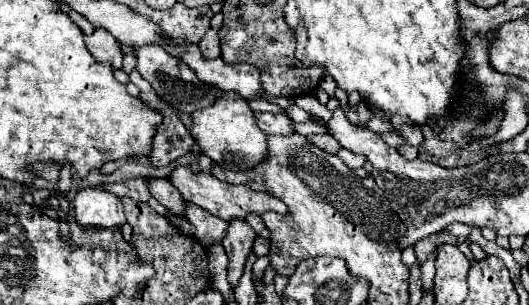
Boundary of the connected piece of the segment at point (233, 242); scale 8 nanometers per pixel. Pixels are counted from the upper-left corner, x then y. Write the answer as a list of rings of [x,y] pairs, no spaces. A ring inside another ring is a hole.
[[[232,221],[228,227],[226,237],[222,239],[222,247],[226,249],[228,255],[228,283],[232,289],[236,289],[242,273],[244,273],[244,265],[248,259],[248,253],[252,249],[254,243],[254,229],[246,223],[246,221]]]

